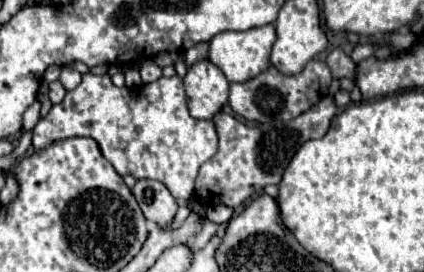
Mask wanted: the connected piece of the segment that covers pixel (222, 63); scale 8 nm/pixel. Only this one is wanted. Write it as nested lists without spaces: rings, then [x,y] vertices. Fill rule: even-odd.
[[[273,25],[253,27],[253,29],[247,29],[241,33],[223,31],[223,33],[215,35],[209,43],[209,61],[223,71],[223,75],[227,77],[229,83],[245,83],[269,67],[269,53],[271,53],[273,43],[275,43]]]

